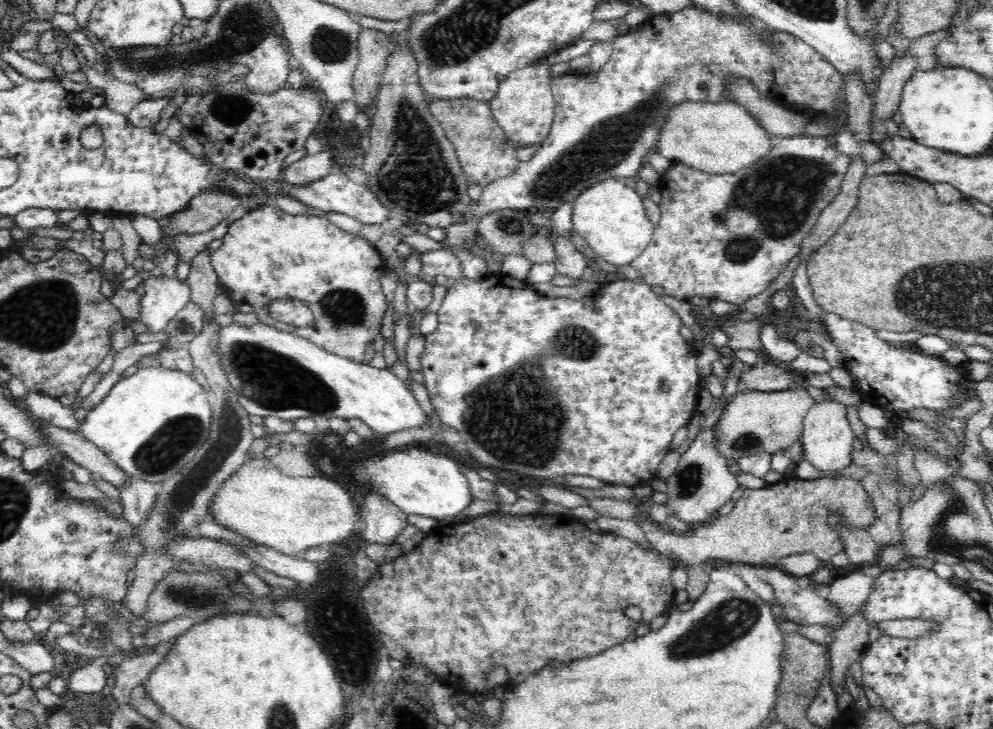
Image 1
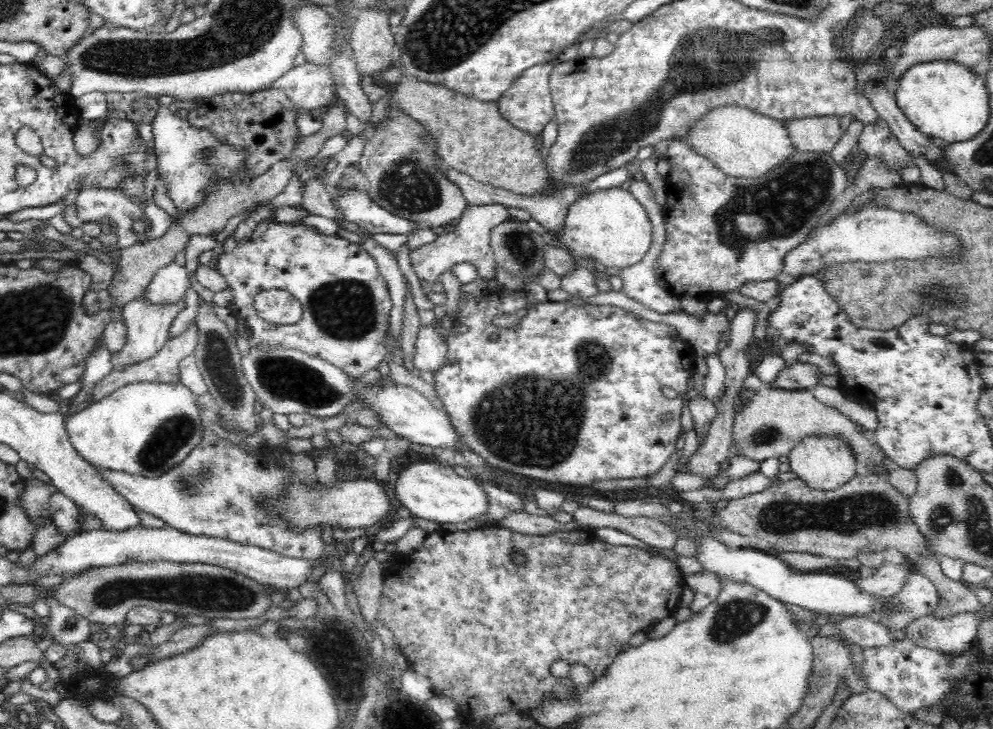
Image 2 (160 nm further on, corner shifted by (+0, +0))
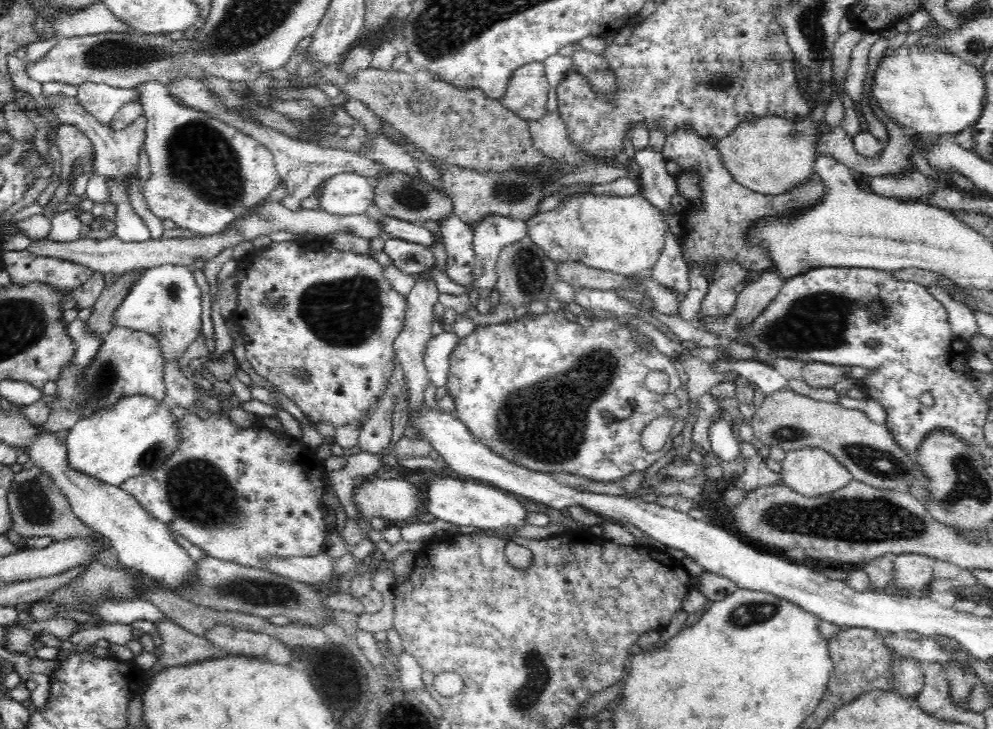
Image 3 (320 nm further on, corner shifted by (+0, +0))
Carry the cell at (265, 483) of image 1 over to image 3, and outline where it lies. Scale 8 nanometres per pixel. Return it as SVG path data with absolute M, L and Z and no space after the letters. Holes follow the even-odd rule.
M376 478L374 481L364 482L362 486L357 482L353 501L363 516L369 519L380 516L387 522L408 520L416 516L424 506L420 490L404 478Z

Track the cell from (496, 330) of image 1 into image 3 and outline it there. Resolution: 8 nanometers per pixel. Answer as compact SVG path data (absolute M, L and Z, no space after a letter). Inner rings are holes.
M548 309L536 318L524 316L515 323L512 320L476 326L472 333L459 340L459 346L452 351L446 389L454 397L454 415L501 457L530 470L568 472L598 482L615 483L632 472L650 468L677 445L689 417L689 392L682 386L674 367L677 359L660 353L653 341L653 344L637 344L624 320L599 318L584 312L576 318L577 322L572 322L561 311ZM652 370L670 377L670 387L664 395L676 395L680 399L678 408L665 410L659 403L664 395L646 388L645 379ZM602 411L612 413L610 416L614 420L605 420ZM670 416L674 416L678 424L666 444L659 451L647 451L641 441L642 432L654 420Z

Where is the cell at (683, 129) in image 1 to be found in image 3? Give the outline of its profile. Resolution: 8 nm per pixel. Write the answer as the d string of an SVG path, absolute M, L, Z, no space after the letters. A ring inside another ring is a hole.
M828 103L816 106L812 113L799 121L776 116L746 120L734 132L713 143L724 159L724 167L737 183L766 196L782 194L796 188L798 184L806 184L814 176L816 138L820 124L825 120L827 106Z

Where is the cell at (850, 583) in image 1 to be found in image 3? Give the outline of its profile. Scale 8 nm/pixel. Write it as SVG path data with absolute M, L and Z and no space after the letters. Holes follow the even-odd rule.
M922 554L897 555L894 563L894 589L899 594L919 594L933 580L932 566L937 560Z

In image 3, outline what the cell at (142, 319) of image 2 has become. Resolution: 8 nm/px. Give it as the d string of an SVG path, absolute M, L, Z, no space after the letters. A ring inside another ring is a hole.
M114 326L109 333L102 336L100 354L86 370L84 378L78 380L77 388L80 398L77 403L83 404L83 417L90 417L97 411L109 408L123 397L144 396L163 402L167 396L164 383L165 362L160 352L159 340L139 330Z

